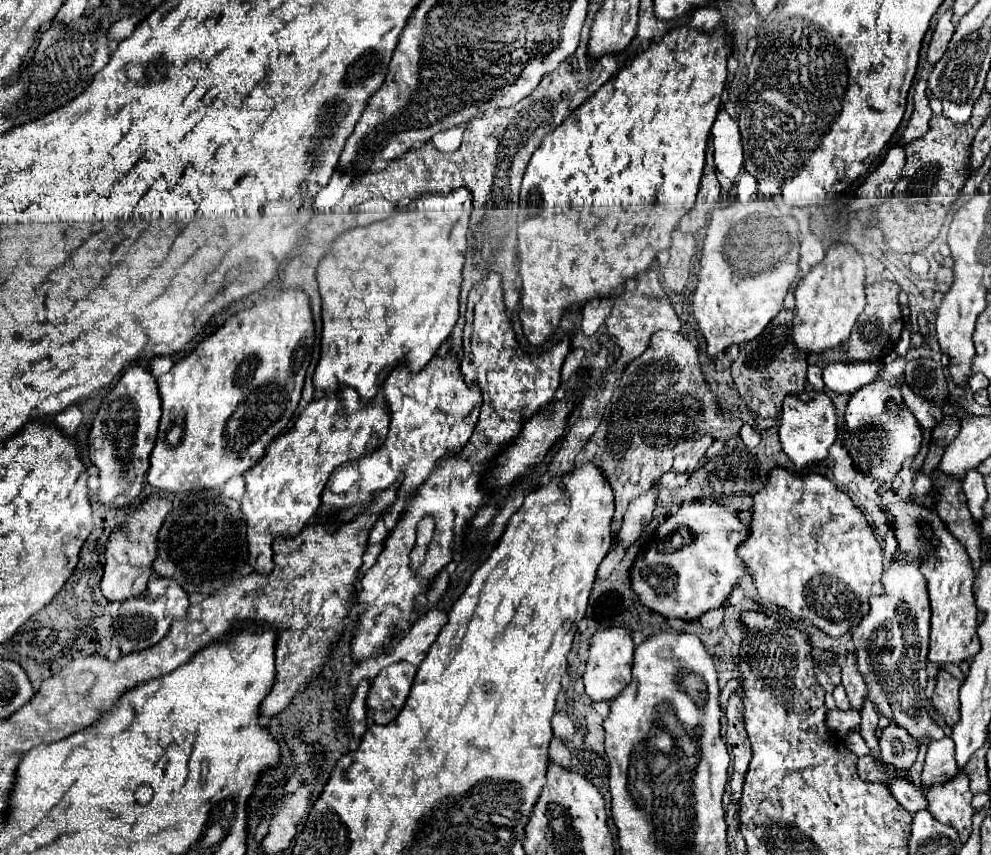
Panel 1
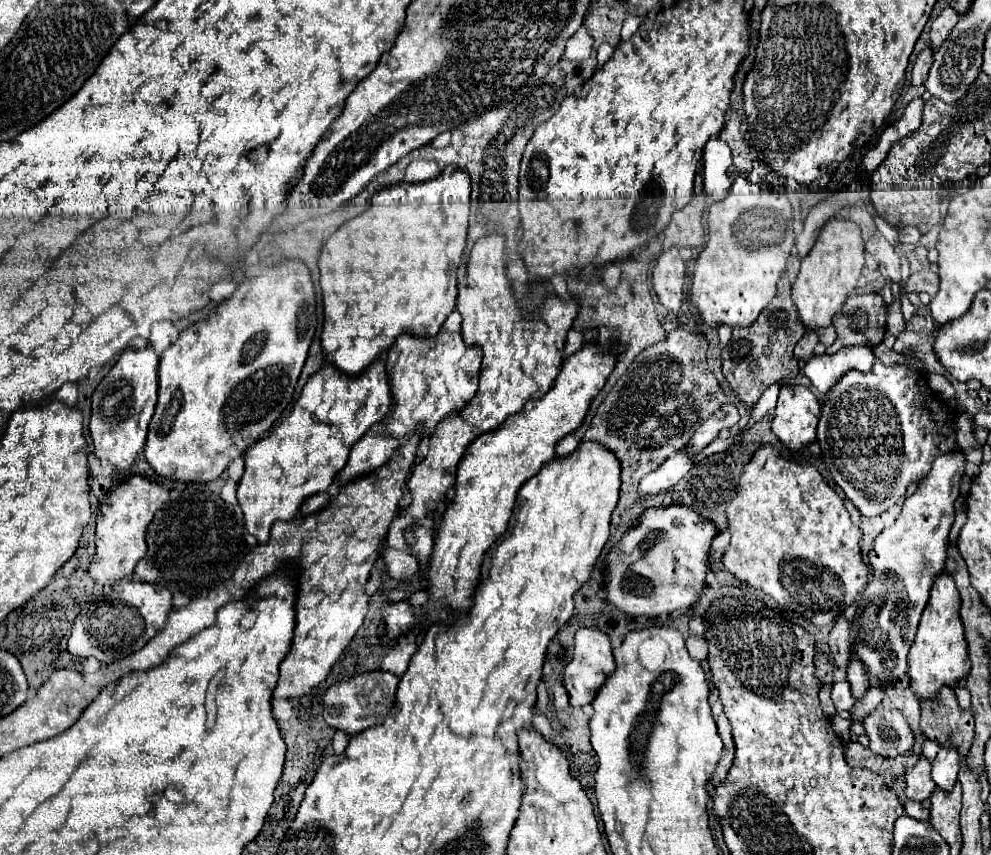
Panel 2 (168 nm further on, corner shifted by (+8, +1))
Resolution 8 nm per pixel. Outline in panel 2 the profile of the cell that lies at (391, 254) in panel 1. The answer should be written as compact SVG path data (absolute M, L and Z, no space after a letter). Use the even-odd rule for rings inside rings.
M454 170L450 174L442 172L440 176L426 182L398 182L396 186L386 186L370 198L370 206L356 218L344 222L322 246L320 254L320 288L324 298L324 330L322 330L322 348L326 352L326 362L336 364L346 374L358 374L368 368L402 332L412 332L416 336L436 336L440 332L448 314L456 308L456 270L460 266L462 250L466 246L468 230L468 212L470 212L470 176L466 170Z

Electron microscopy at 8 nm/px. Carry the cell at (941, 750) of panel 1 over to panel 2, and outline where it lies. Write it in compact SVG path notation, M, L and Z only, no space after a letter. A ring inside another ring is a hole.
M922 756L912 768L908 768L904 772L904 784L906 784L904 796L906 796L906 800L924 802L926 798L932 796L932 792L936 790L936 784L932 784L930 770L932 770L932 764Z

